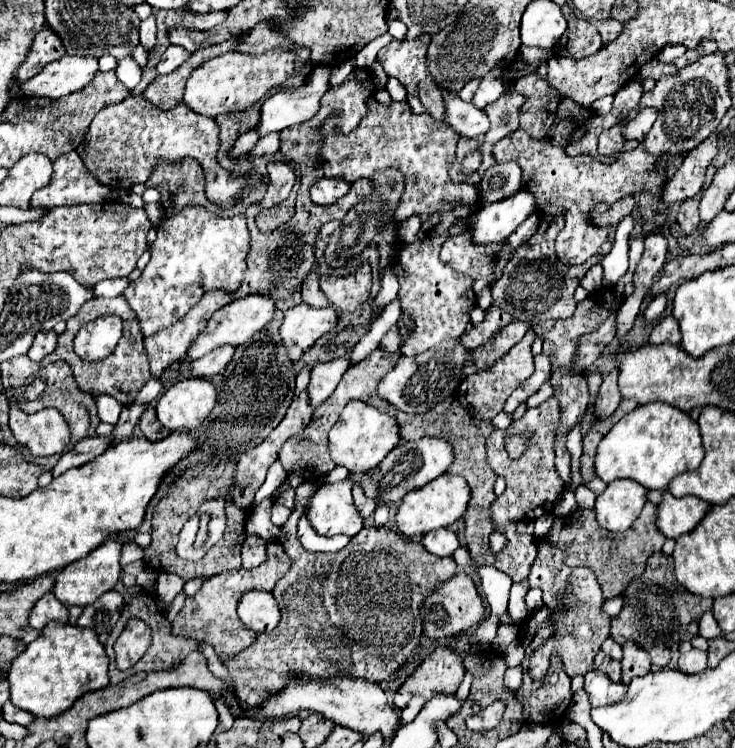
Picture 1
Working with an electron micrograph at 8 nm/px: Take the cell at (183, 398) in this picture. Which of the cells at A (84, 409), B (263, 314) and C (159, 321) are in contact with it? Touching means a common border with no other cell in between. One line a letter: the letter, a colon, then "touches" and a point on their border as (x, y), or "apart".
A: apart
B: touches (169, 385)
C: apart

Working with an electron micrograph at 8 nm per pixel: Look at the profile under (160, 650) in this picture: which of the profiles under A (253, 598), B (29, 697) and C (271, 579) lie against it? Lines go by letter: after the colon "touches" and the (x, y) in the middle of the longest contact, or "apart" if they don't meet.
A: apart
B: touches (109, 663)
C: touches (180, 635)

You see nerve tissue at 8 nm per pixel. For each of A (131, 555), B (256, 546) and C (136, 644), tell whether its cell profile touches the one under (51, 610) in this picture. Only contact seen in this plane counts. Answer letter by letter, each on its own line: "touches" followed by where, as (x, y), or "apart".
A: apart
B: apart
C: apart

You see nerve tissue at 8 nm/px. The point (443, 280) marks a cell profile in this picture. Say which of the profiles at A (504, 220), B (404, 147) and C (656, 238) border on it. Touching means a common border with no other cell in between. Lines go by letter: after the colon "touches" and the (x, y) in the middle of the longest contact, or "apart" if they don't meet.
A: touches (472, 213)
B: touches (448, 208)
C: apart

